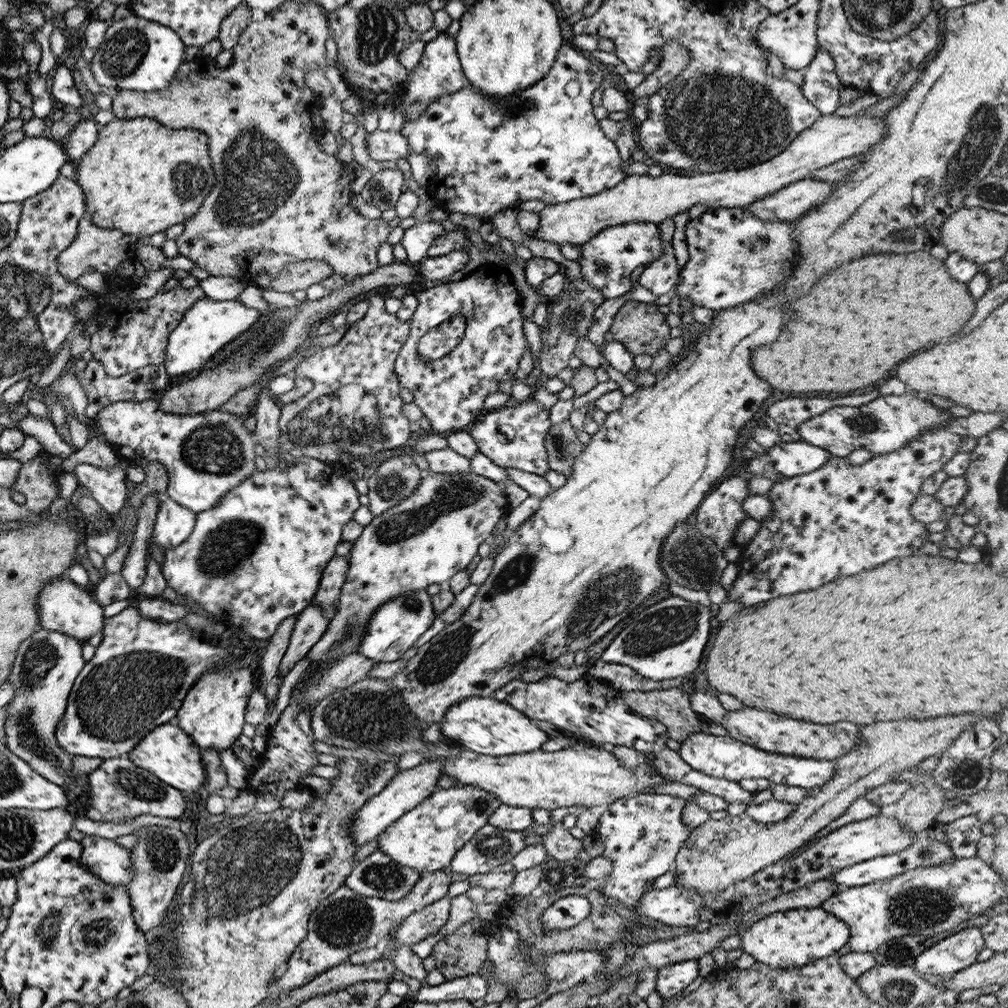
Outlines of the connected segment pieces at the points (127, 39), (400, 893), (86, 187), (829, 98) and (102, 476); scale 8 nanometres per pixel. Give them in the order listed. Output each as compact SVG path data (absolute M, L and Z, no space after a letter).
M132 14L118 21L112 21L102 40L95 49L90 69L100 86L116 90L150 92L164 89L174 80L174 76L185 62L187 46L176 31L168 25Z
M376 850L357 861L345 886L362 896L402 900L413 892L421 876L421 872L402 866L386 853Z
M146 116L115 118L100 129L98 141L78 162L77 183L86 200L85 214L92 217L94 225L116 229L134 238L165 232L174 224L184 223L202 207L216 185L216 174L209 152L209 137L194 129L172 129Z
M818 46L814 60L804 68L804 82L801 91L804 98L811 102L822 115L832 115L839 103L842 88L834 59Z
M118 460L118 465L102 468L92 464L78 464L72 470L79 485L86 486L92 492L92 498L101 508L114 515L122 509L131 491L126 478L129 464Z

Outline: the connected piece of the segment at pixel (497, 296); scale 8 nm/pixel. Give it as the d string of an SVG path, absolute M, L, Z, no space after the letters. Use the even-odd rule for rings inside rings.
M486 263L460 276L458 281L448 281L432 286L418 294L418 306L410 319L411 329L408 339L395 360L395 371L400 379L400 387L407 388L414 396L414 403L421 412L430 419L431 432L447 435L450 432L462 431L464 426L474 424L476 417L484 412L484 400L491 392L498 391L498 384L512 380L518 369L520 359L528 349L524 337L524 317L521 314L521 294L512 282L512 276L504 266ZM454 314L462 314L466 318L466 328L462 340L446 356L432 362L422 362L418 356L418 341L429 330L432 330Z

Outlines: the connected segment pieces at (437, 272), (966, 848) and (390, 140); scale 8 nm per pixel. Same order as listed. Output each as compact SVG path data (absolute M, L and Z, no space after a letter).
M456 249L445 256L429 258L426 256L423 260L416 263L419 272L425 277L424 280L438 280L452 276L454 273L464 269L469 263L469 251L466 249Z
M963 816L944 827L944 834L955 858L972 858L977 856L978 841L982 838L982 824L977 816Z
M378 130L368 134L366 145L370 158L375 162L398 161L408 159L411 149L408 140L395 130Z

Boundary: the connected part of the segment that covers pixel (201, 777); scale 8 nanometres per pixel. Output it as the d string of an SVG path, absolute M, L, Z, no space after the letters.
M164 723L152 729L147 736L129 753L129 759L144 770L156 775L166 784L191 793L204 788L206 770L201 758L202 750L178 725Z

